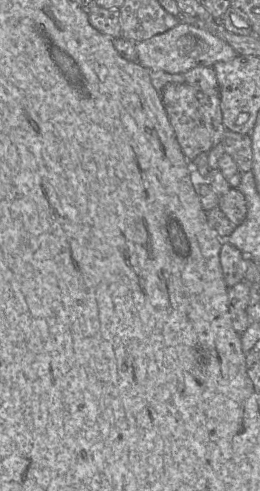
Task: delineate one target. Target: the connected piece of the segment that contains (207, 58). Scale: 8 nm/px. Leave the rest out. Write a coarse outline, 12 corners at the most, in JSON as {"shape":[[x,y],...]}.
{"shape":[[179,22],[136,44],[151,73],[184,74],[238,56],[226,42]]}

